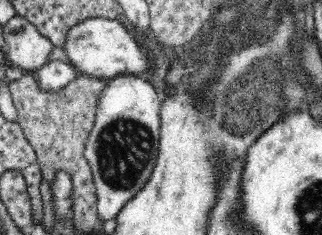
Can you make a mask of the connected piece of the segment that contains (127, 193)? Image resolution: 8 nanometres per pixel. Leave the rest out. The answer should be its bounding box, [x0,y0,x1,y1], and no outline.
[85,75,161,219]

